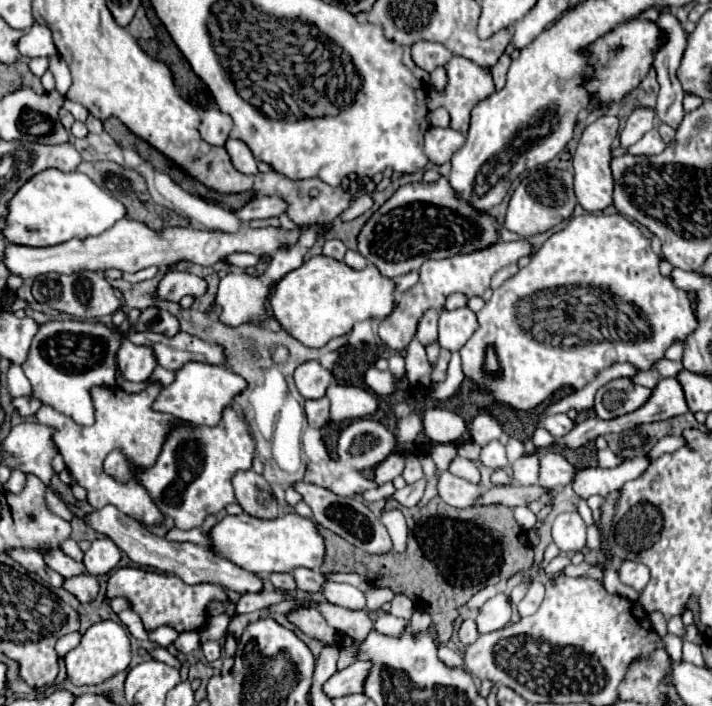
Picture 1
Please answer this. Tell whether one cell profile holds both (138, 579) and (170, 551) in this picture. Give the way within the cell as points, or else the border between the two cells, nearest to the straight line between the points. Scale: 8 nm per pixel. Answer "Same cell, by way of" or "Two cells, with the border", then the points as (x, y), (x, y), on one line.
Two cells, with the border (139, 567), (150, 568), (150, 570), (152, 570)

